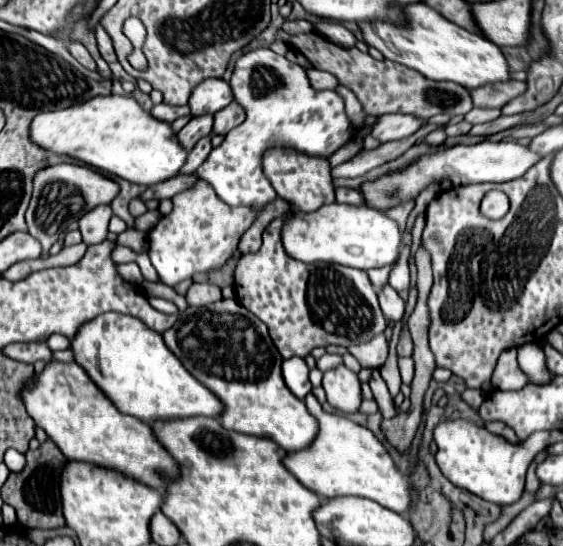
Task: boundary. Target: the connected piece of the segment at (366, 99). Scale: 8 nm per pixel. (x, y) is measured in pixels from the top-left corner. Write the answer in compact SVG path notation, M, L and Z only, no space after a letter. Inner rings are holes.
M279 31L279 39L283 39L287 45L295 47L299 53L303 53L315 69L323 69L333 73L341 85L349 87L357 99L361 101L363 109L367 115L385 115L385 113L409 113L421 119L429 119L437 113L447 113L451 117L455 115L465 115L473 109L473 99L469 89L457 85L457 83L447 83L447 81L431 81L423 77L421 73L407 69L401 63L395 61L377 61L369 53L361 53L357 47L345 49L321 35L313 33L303 33L289 37L287 33Z

